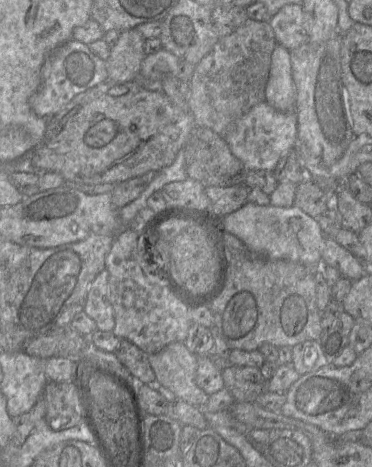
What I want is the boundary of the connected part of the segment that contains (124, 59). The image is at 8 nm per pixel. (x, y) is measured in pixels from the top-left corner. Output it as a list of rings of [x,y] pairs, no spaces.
[[[136,29],[121,32],[105,61],[107,82],[134,81],[140,75],[141,63],[146,56],[144,41],[145,39]]]

